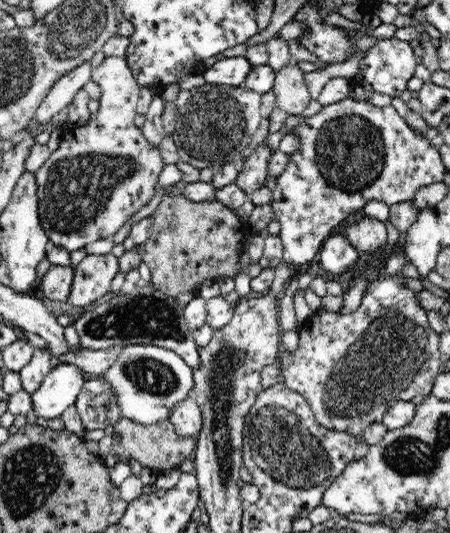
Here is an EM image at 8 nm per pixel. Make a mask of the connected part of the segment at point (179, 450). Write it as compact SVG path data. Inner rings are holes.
M122 418L114 425L114 429L114 433L111 436L112 452L116 456L137 460L146 471L152 470L154 475L167 469L178 468L185 459L193 457L196 447L195 438L183 437L177 434L168 419L147 425Z

